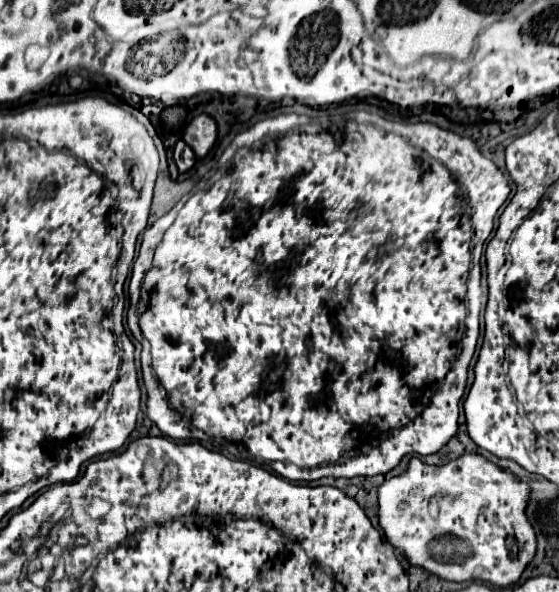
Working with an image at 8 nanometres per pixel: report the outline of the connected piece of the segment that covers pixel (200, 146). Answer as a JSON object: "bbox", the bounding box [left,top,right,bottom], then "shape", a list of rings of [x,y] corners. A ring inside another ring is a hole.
{"bbox":[184,115,218,159],"shape":[[[208,115],[194,117],[184,131],[184,141],[192,147],[198,159],[202,159],[212,149],[212,145],[216,143],[216,137],[218,137],[216,123]]]}

